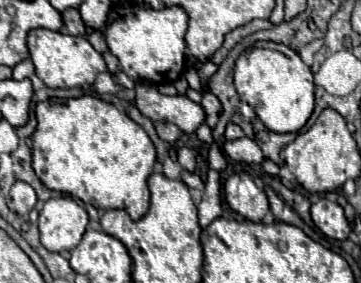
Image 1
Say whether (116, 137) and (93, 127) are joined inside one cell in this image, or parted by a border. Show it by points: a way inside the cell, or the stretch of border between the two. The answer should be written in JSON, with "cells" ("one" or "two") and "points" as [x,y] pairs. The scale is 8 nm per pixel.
{"cells":"one","points":[[106,128]]}

